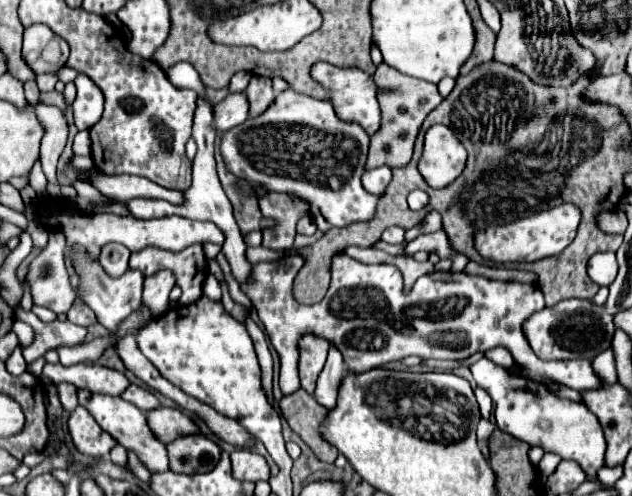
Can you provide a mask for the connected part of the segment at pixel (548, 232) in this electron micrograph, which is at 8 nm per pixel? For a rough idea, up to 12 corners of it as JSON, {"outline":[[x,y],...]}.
{"outline":[[567,203],[475,233],[499,263],[559,255],[581,211]]}

